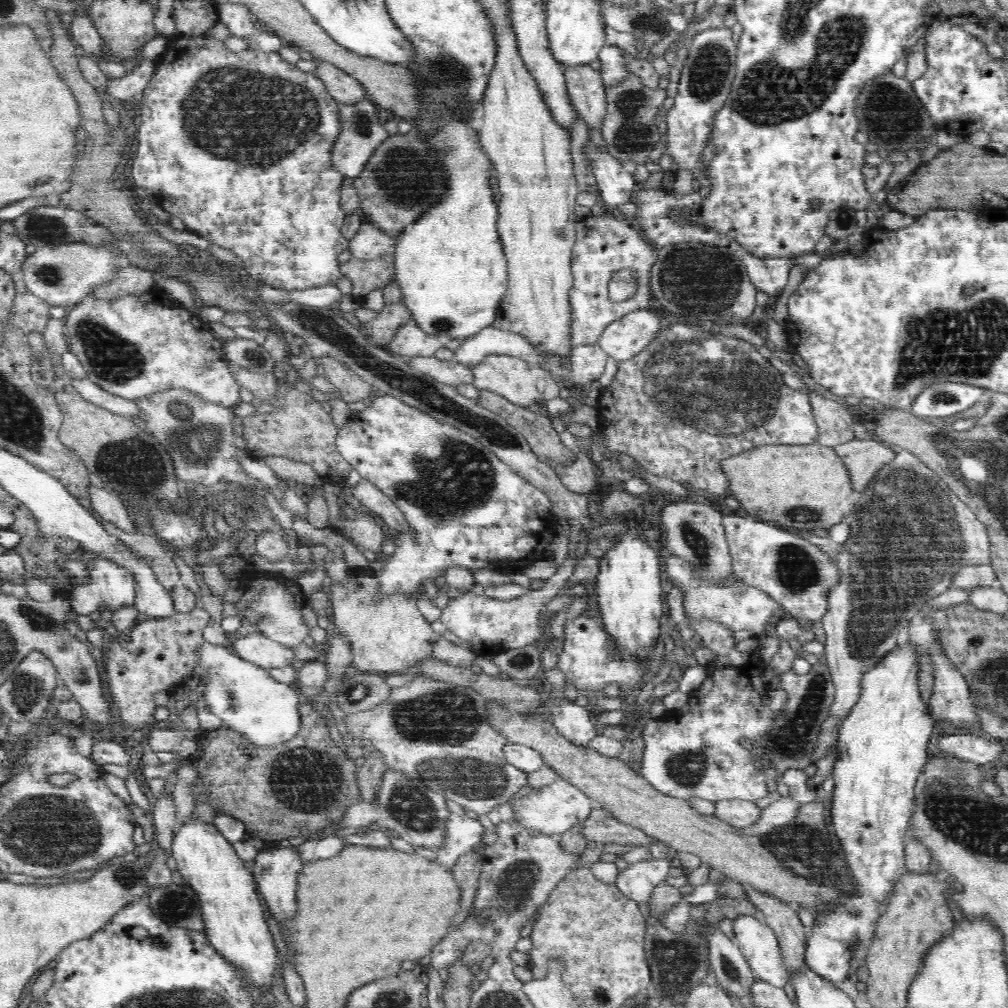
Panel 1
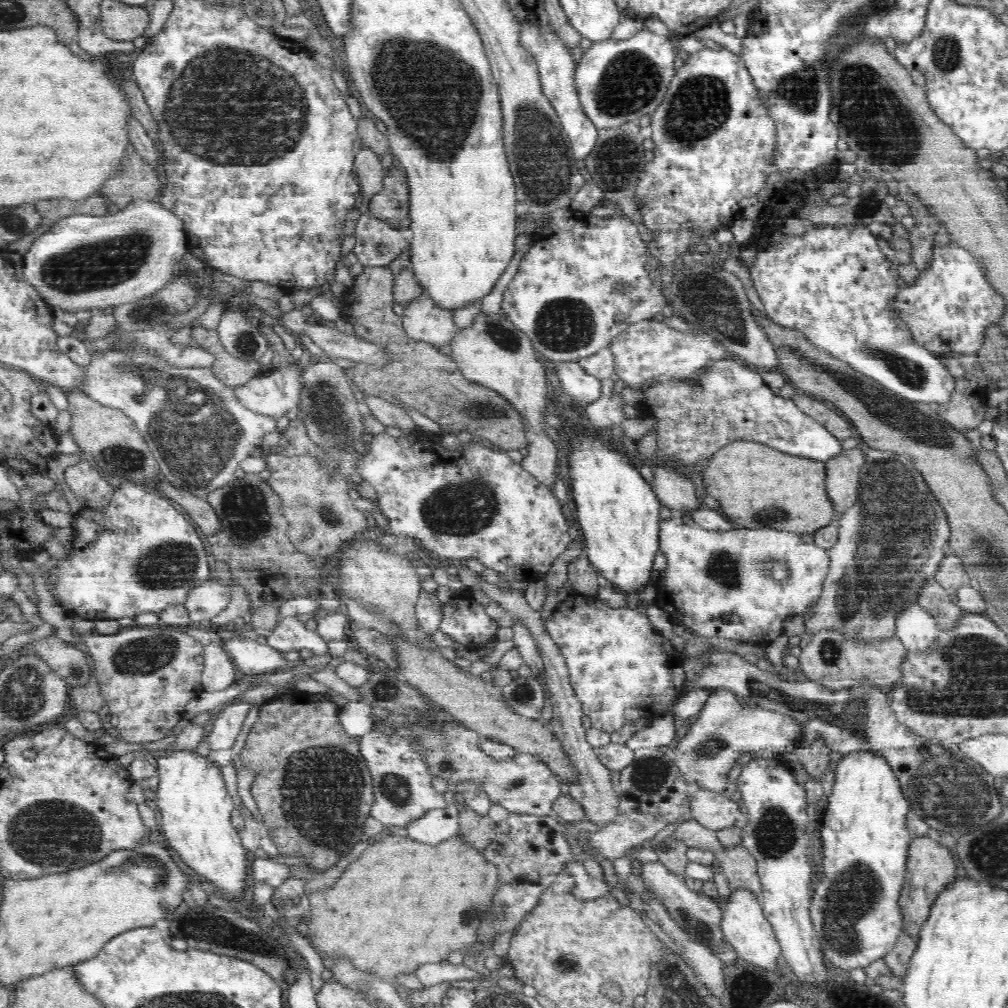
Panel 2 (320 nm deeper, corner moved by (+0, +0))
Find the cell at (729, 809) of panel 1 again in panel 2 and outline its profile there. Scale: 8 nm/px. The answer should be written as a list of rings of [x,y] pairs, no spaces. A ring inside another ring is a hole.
[[[694,789],[690,797],[690,812],[687,817],[712,831],[738,824],[743,816],[736,802],[730,797],[715,794],[706,789]]]

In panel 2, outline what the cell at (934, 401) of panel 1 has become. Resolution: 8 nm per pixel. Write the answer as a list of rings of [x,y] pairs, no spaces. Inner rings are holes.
[[[818,225],[801,236],[784,235],[774,243],[762,240],[756,245],[756,255],[748,269],[766,315],[775,324],[795,328],[813,346],[850,364],[857,372],[866,374],[906,401],[935,406],[946,404],[950,399],[955,376],[936,356],[914,345],[908,329],[888,313],[900,280],[893,263],[880,251],[877,237],[867,226]]]

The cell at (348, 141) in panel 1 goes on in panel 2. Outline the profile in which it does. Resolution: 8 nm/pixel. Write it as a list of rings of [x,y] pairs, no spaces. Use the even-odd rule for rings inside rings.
[[[366,144],[357,151],[356,158],[353,159],[353,169],[361,188],[356,208],[362,215],[366,215],[369,214],[369,199],[381,190],[385,171],[379,155]]]

